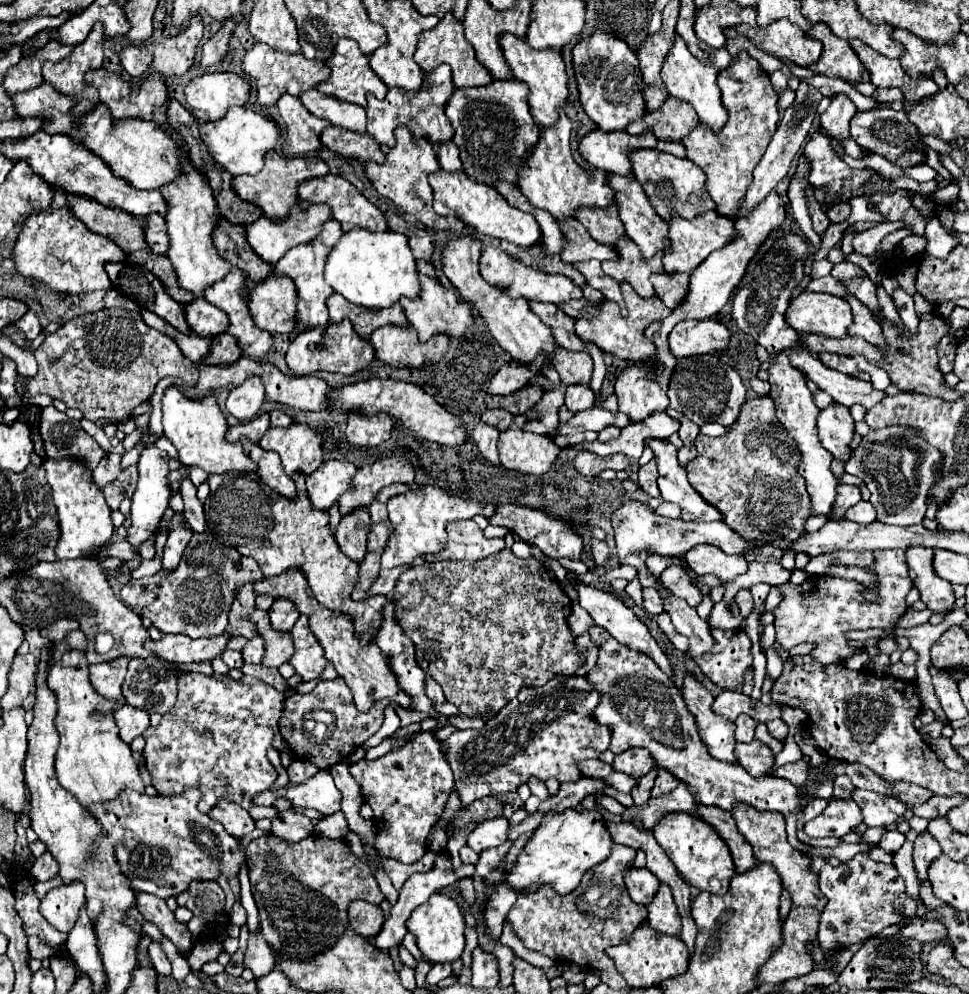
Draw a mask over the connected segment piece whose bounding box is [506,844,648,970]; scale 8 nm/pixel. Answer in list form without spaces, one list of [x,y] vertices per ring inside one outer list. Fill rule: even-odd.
[[[614,844],[612,854],[598,866],[590,868],[576,890],[566,896],[552,894],[552,890],[520,894],[508,912],[506,922],[528,950],[536,950],[552,960],[576,960],[584,958],[584,954],[602,954],[602,970],[612,968],[606,966],[610,960],[604,960],[604,950],[628,938],[648,916],[646,906],[634,904],[628,898],[628,890],[624,890],[624,874],[632,868],[634,856],[634,848]]]

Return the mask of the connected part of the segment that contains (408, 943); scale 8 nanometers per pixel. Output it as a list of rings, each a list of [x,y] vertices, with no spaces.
[[[408,932],[404,937],[402,944],[415,957],[418,962],[426,960],[422,952],[420,952],[419,948],[416,946],[416,938],[413,934],[410,934],[410,932]]]

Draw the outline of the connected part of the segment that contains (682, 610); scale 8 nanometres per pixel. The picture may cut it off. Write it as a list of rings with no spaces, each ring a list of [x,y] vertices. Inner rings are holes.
[[[674,594],[664,598],[662,602],[664,602],[664,612],[670,614],[676,630],[690,640],[688,652],[692,656],[700,656],[704,652],[708,652],[712,648],[710,626],[696,614],[696,610],[692,606],[688,606],[688,602],[684,602],[682,598],[678,598]]]

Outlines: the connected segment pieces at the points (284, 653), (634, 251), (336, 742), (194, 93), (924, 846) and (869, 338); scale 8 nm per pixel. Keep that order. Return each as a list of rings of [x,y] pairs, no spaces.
[[[254,610],[252,614],[248,614],[248,620],[252,620],[256,624],[256,630],[258,634],[264,638],[264,658],[262,658],[262,666],[268,666],[268,668],[278,668],[280,664],[288,662],[292,652],[294,652],[294,646],[292,646],[292,636],[290,634],[282,634],[278,630],[274,630],[270,626],[270,620],[268,620],[268,614],[264,610]]]
[[[620,238],[614,248],[618,252],[618,258],[602,262],[604,274],[618,282],[628,282],[636,290],[636,294],[650,298],[654,294],[650,276],[664,270],[662,252],[656,252],[652,258],[644,258],[630,238]]]
[[[344,678],[320,680],[310,694],[294,694],[284,700],[284,718],[280,718],[280,734],[302,760],[314,762],[320,770],[332,768],[346,760],[358,746],[376,734],[384,722],[384,708],[390,702],[376,702],[372,712],[360,714],[352,702],[352,692]]]
[[[232,72],[202,74],[188,82],[184,96],[192,114],[202,120],[220,120],[232,106],[244,106],[248,100],[250,84],[246,78]]]
[[[920,832],[918,838],[914,840],[914,866],[918,872],[918,880],[924,882],[928,880],[928,866],[932,864],[934,858],[938,858],[942,854],[938,842],[928,834],[928,832]]]
[[[842,296],[842,298],[852,306],[852,316],[854,316],[854,324],[848,326],[848,334],[864,338],[866,342],[876,346],[878,350],[886,350],[884,334],[880,330],[880,324],[870,314],[870,310],[858,298],[854,298],[854,296]]]

